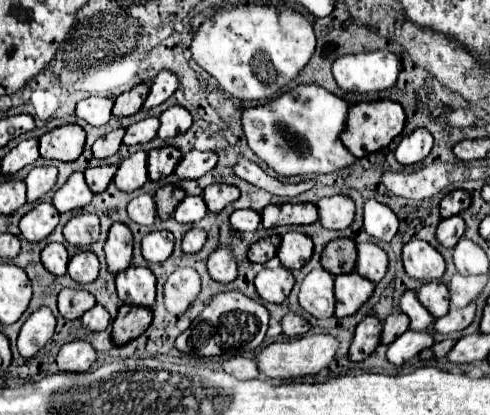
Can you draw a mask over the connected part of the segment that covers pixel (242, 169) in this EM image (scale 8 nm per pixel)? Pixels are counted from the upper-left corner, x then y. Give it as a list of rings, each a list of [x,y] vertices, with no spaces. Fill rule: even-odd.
[[[240,158],[240,162],[234,166],[234,172],[238,178],[242,178],[242,180],[258,186],[258,188],[264,188],[276,196],[298,196],[298,194],[302,194],[314,186],[314,180],[300,182],[300,184],[284,184],[284,182],[268,176],[258,164],[254,164],[246,158]]]

